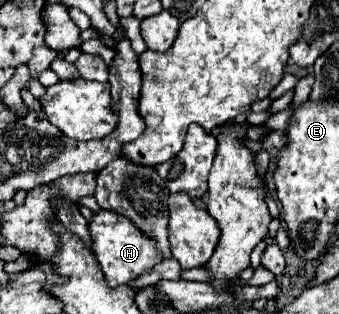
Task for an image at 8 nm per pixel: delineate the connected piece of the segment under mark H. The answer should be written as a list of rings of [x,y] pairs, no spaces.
[[[106,210],[96,212],[88,222],[88,228],[92,236],[92,252],[110,286],[130,284],[138,274],[150,270],[154,264],[160,262],[154,240],[142,236],[142,232],[138,232],[138,228],[130,224],[130,220],[126,220],[124,216],[118,216],[116,212],[106,212]]]

